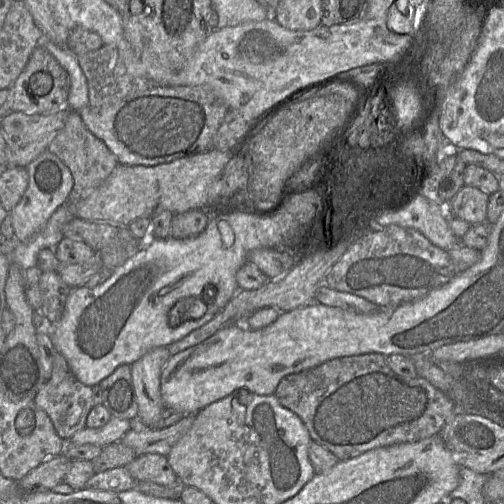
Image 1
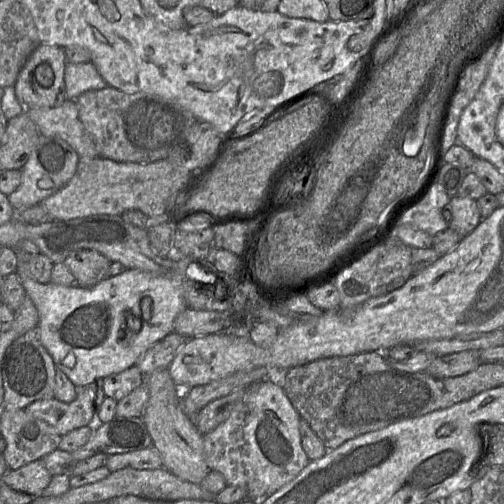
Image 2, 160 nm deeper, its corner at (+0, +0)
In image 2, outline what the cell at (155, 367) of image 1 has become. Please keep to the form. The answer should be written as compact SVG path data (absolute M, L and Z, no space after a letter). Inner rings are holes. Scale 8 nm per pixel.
M168 369L144 375L144 384L149 399L142 419L152 438L152 446L158 451L163 468L186 482L200 484L210 472L204 457L204 435L181 409L181 400L176 396L175 384Z

